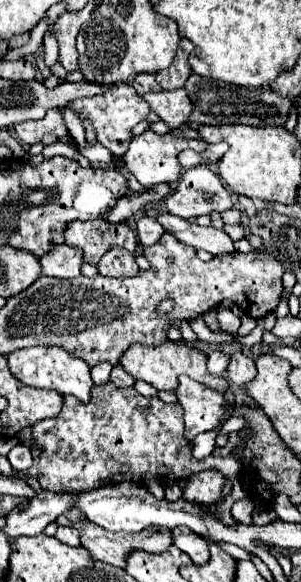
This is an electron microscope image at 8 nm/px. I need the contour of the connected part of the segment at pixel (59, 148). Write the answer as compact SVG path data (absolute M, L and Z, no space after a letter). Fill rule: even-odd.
M56 141L50 145L46 145L42 152L44 158L51 158L54 156L69 157L75 159L82 167L88 167L91 165L90 161L83 157L77 149L72 148L70 145Z

